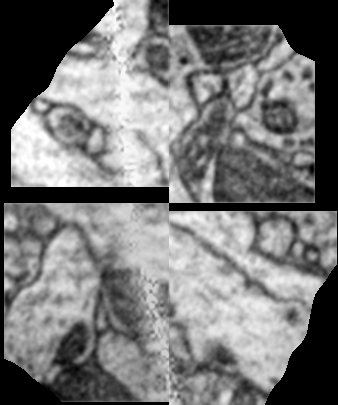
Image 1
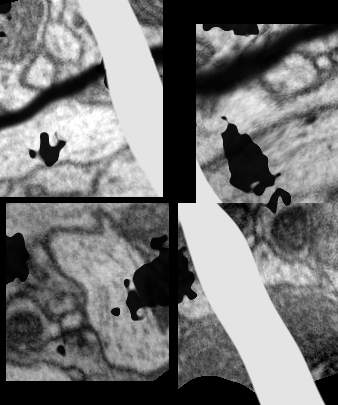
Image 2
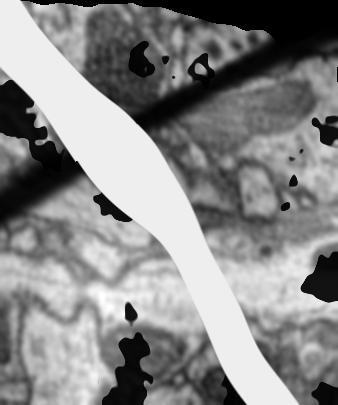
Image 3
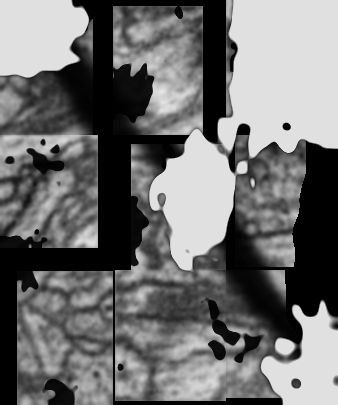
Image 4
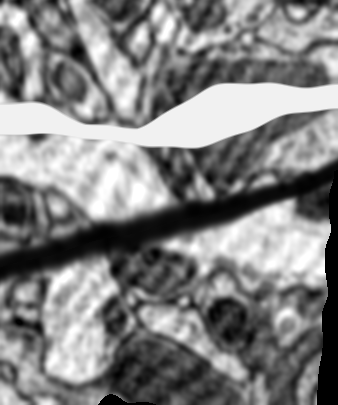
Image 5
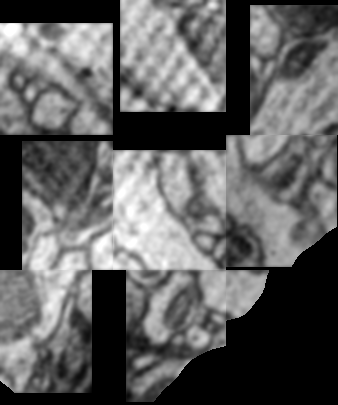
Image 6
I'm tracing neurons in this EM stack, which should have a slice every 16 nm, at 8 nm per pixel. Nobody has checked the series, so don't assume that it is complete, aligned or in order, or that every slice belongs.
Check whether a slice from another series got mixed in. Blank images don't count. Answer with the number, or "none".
4

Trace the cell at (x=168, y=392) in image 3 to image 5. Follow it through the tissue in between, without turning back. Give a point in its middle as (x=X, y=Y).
(x=187, y=329)

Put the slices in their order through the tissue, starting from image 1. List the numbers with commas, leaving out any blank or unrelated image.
1, 2, 6, 5, 3

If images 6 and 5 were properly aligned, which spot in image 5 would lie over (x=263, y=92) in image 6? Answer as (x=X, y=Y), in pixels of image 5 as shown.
(x=117, y=281)

